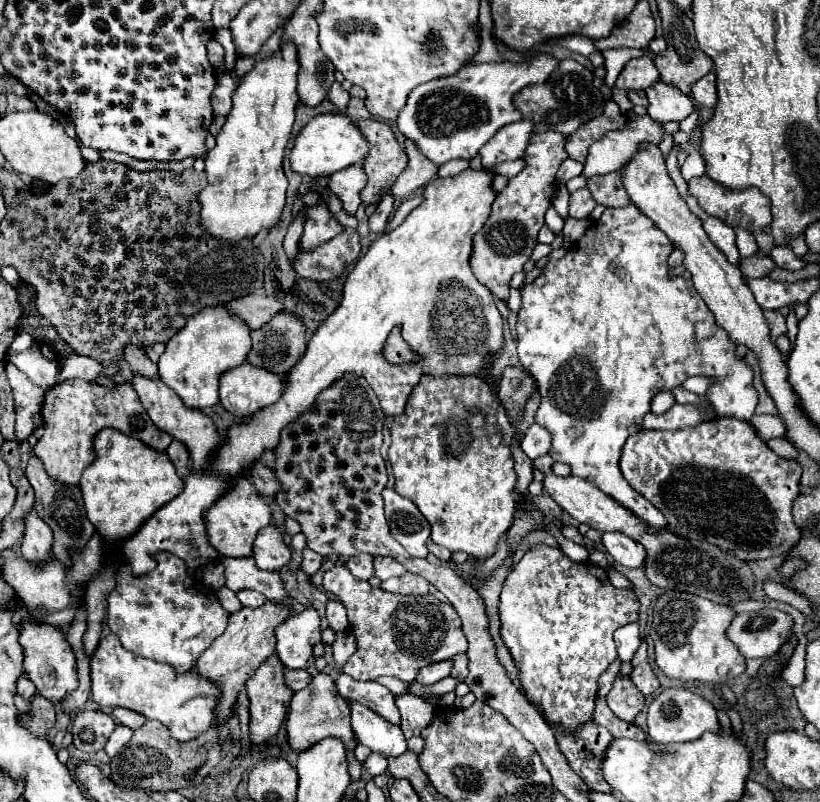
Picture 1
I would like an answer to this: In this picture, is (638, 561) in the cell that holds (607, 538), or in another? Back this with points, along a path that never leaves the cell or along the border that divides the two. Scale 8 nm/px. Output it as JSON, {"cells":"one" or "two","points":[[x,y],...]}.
{"cells":"one","points":[[627,541]]}

